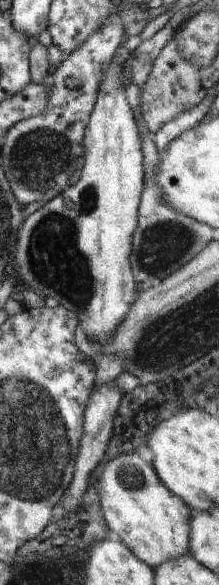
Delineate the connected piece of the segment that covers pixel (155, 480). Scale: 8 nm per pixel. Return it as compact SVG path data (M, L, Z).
M123 453L115 459L111 459L101 473L98 487L101 509L105 521L109 526L112 536L123 542L123 545L143 563L149 567L159 567L161 563L169 559L177 559L190 555L189 531L191 531L192 511L189 505L168 491L161 483L157 472L152 465L149 465L137 453Z

